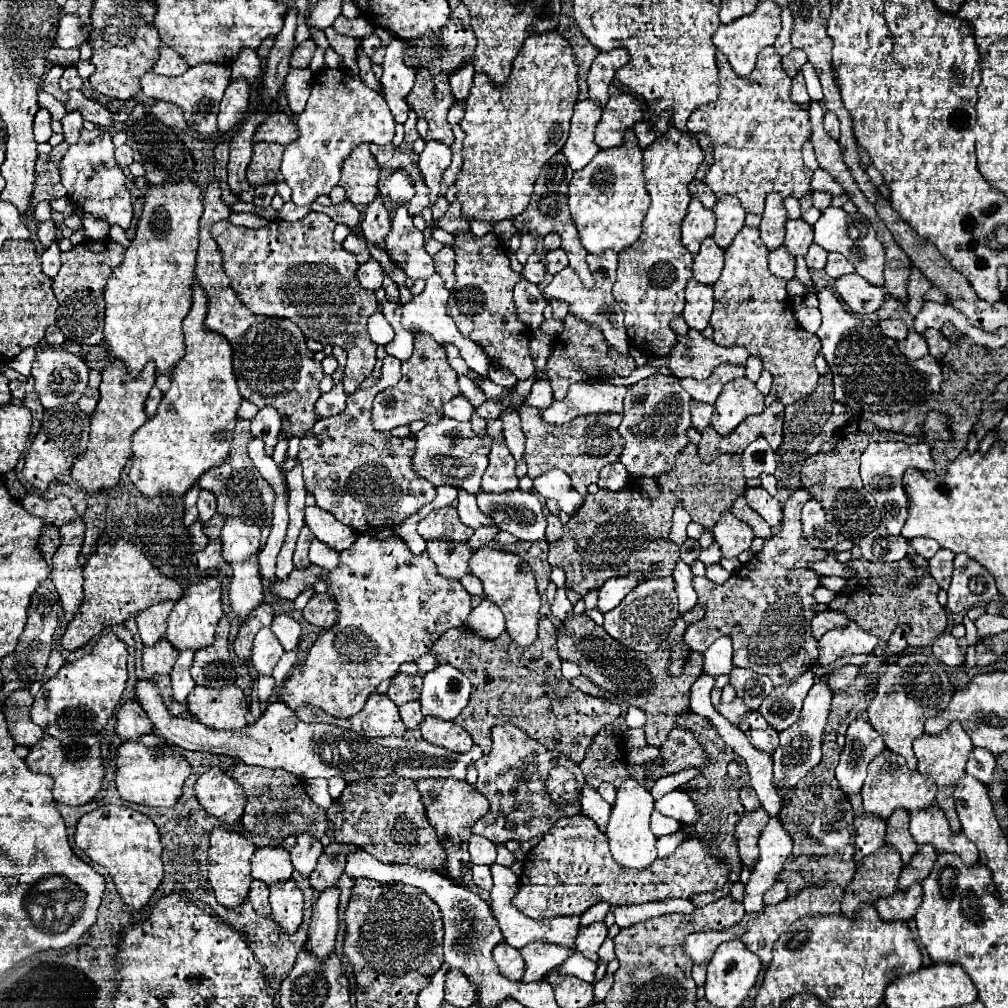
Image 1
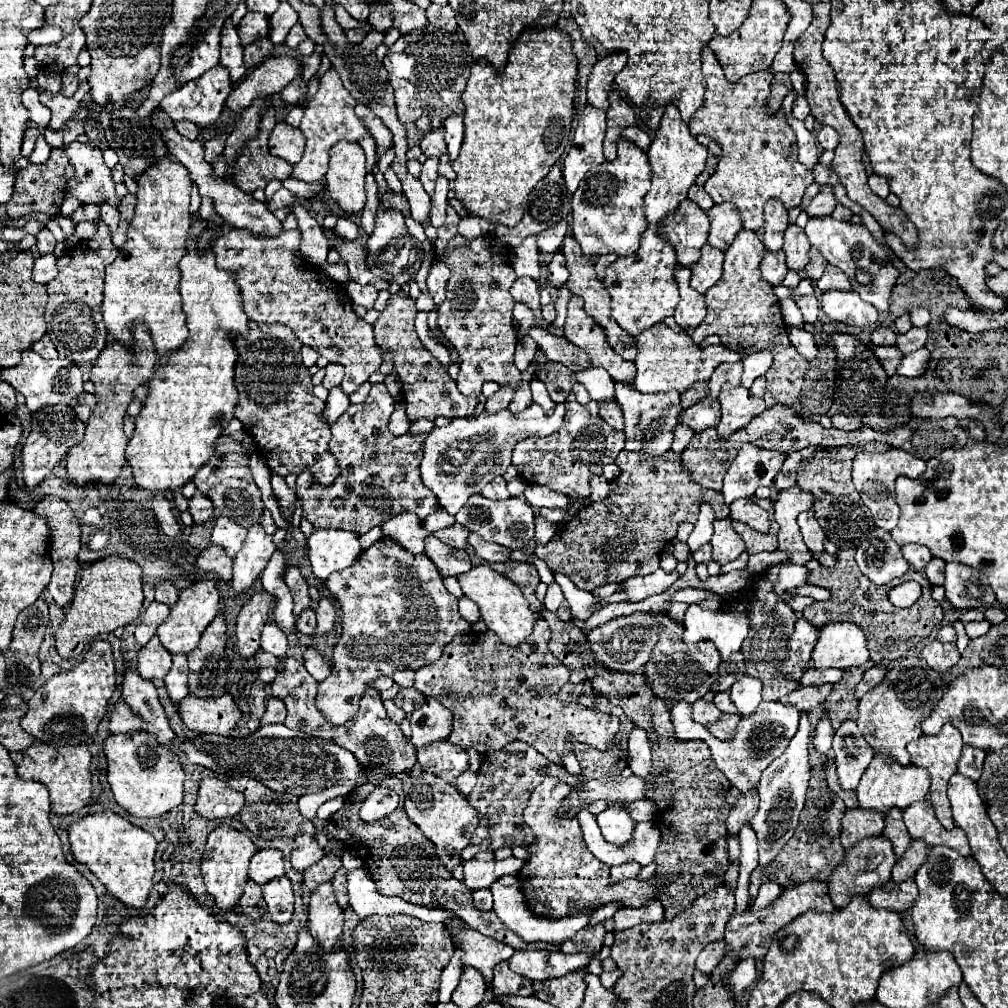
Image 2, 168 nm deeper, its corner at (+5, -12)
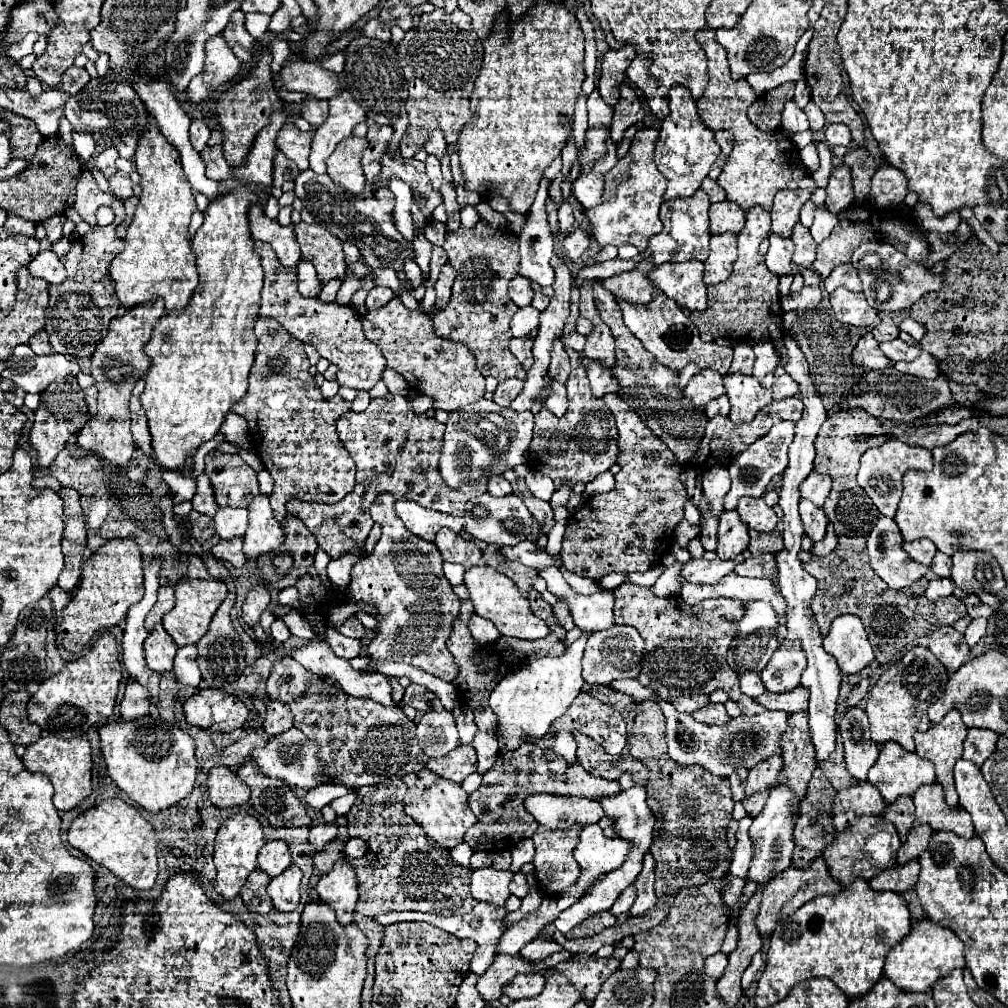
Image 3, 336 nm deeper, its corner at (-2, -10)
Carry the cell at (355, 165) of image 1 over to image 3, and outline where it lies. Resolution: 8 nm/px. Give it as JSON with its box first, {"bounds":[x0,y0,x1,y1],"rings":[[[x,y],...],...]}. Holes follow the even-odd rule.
{"bounds":[327,137,367,195],"rings":[[[347,137],[327,159],[327,175],[351,195],[363,195],[365,175],[361,169],[361,153],[367,149],[365,137]]]}

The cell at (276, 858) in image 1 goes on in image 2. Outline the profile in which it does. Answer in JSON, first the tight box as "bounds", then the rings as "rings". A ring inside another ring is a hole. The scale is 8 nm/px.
{"bounds":[248,849,284,887],"rings":[[[258,849],[250,861],[248,877],[260,887],[284,875],[284,855],[278,849]]]}

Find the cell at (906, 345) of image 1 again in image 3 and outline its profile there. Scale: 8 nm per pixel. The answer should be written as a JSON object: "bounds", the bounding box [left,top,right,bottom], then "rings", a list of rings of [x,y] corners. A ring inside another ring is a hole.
{"bounds":[851,333,891,371],"rings":[[[865,333],[859,339],[859,343],[855,345],[851,357],[853,357],[853,365],[857,365],[863,371],[891,367],[887,357],[883,357],[883,353],[879,353],[879,343],[875,341],[875,337],[871,333]]]}

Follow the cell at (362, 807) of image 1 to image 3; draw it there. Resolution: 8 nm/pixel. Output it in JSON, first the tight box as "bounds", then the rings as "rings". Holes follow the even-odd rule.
{"bounds":[349,825,477,917],"rings":[[[349,825],[349,835],[361,837],[369,853],[355,859],[359,877],[357,911],[377,917],[389,911],[425,911],[433,915],[465,915],[477,901],[471,897],[471,867],[457,865],[449,851],[435,845],[419,825]]]}

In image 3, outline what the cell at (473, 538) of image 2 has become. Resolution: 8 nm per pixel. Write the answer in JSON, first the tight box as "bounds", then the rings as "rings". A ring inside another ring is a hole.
{"bounds":[501,541,561,571],"rings":[[[521,541],[519,545],[515,547],[503,547],[501,549],[503,557],[509,559],[509,561],[519,561],[535,571],[541,571],[545,567],[561,567],[561,559],[553,559],[545,549],[537,547],[533,541]]]}

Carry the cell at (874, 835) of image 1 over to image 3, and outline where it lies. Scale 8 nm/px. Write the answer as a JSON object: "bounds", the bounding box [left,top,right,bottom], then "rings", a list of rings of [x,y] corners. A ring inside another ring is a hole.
{"bounds":[833,781,885,829],"rings":[[[857,781],[855,785],[837,791],[833,799],[833,825],[835,829],[845,829],[853,819],[861,815],[881,815],[885,801],[881,793],[869,781]]]}

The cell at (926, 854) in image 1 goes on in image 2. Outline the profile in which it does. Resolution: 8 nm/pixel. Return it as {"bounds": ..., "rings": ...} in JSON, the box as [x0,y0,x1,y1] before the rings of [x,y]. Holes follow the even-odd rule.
{"bounds":[892,841,928,883],"rings":[[[912,841],[908,851],[896,861],[896,867],[892,869],[892,881],[902,883],[906,879],[912,879],[920,869],[920,865],[926,861],[926,857],[928,857],[928,847],[920,841]]]}

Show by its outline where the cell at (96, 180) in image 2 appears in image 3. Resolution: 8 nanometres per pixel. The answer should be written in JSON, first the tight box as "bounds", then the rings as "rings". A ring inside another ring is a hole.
{"bounds":[89,147,119,177],"rings":[[[111,147],[111,149],[105,149],[103,153],[99,153],[97,157],[91,157],[89,161],[95,163],[107,177],[111,177],[111,175],[115,175],[115,171],[117,171],[117,167],[115,167],[115,159],[117,159],[117,157],[119,157],[117,149]]]}

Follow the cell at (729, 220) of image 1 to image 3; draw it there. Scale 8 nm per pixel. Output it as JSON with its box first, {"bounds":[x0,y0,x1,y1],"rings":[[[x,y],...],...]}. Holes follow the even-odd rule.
{"bounds":[709,201,745,233],"rings":[[[721,201],[721,203],[713,203],[709,207],[709,229],[711,233],[725,233],[725,231],[731,231],[731,233],[739,233],[745,225],[745,211],[733,203],[733,201]]]}

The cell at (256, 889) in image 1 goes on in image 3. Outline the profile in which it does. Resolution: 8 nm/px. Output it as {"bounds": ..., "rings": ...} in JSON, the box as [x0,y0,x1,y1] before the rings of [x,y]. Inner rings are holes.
{"bounds":[241,867,273,915],"rings":[[[259,867],[247,877],[247,883],[241,889],[241,899],[251,913],[265,915],[273,909],[271,897],[267,895],[269,881],[271,881],[271,877],[267,877],[267,873],[263,873]]]}

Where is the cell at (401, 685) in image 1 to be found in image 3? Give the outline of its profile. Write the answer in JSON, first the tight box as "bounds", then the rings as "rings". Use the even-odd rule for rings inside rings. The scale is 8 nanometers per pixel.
{"bounds":[403,683,443,711],"rings":[[[411,683],[407,689],[405,689],[405,695],[403,695],[403,703],[415,707],[417,711],[441,711],[443,705],[439,701],[439,697],[435,693],[431,693],[429,689],[421,687],[421,685],[415,685]]]}

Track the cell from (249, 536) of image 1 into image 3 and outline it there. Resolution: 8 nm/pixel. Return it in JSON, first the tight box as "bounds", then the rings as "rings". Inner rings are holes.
{"bounds":[213,507,247,539],"rings":[[[219,507],[213,521],[215,521],[215,529],[221,539],[243,537],[243,533],[247,529],[247,509]]]}

